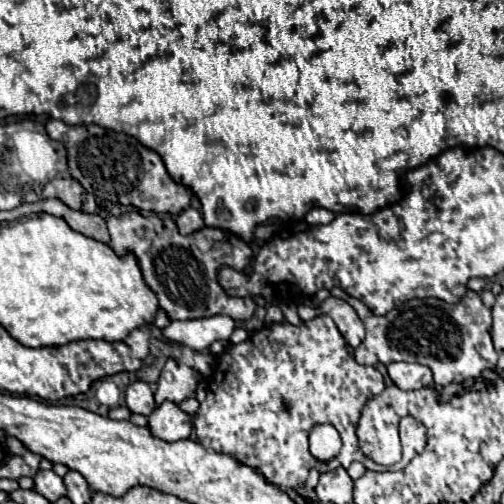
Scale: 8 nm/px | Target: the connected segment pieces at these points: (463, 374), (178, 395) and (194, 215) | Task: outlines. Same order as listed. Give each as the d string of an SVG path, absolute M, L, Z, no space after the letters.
M333 288L331 294L349 302L361 322L365 324L367 336L353 350L353 356L359 364L375 366L375 364L391 364L391 362L419 362L433 370L433 378L437 386L447 386L451 382L463 382L465 378L479 376L485 368L497 366L497 350L491 342L491 310L483 306L477 292L467 290L461 302L447 304L439 298L413 298L389 314L375 316L371 310L357 298L347 296L345 290Z
M169 358L157 380L155 404L161 406L163 400L171 400L171 402L179 404L185 398L195 396L195 388L199 384L199 380L201 380L201 376L193 368L177 362L175 358Z
M187 208L183 210L179 216L177 216L177 228L181 234L191 234L195 230L201 230L205 224L203 224L203 216L195 210L195 208Z

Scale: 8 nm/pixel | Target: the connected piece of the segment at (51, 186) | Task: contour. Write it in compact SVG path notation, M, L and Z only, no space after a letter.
M57 176L47 182L43 188L43 198L59 198L73 210L83 210L85 204L85 190L83 186L71 176Z

